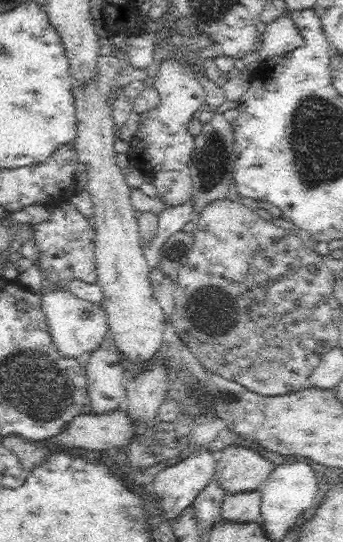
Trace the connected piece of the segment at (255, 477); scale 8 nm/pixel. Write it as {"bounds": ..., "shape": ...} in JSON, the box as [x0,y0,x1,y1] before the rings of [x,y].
{"bounds":[214,443,275,493],"shape":[[[239,443],[222,446],[217,459],[214,478],[231,493],[260,487],[275,468],[271,459]]]}

